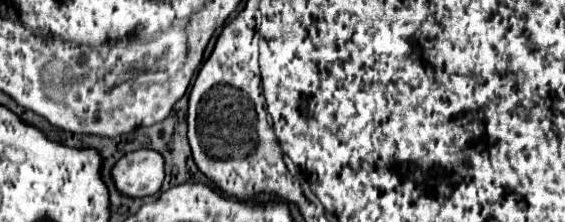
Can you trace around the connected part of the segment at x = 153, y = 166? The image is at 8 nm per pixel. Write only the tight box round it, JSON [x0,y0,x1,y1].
[111,149,165,197]

